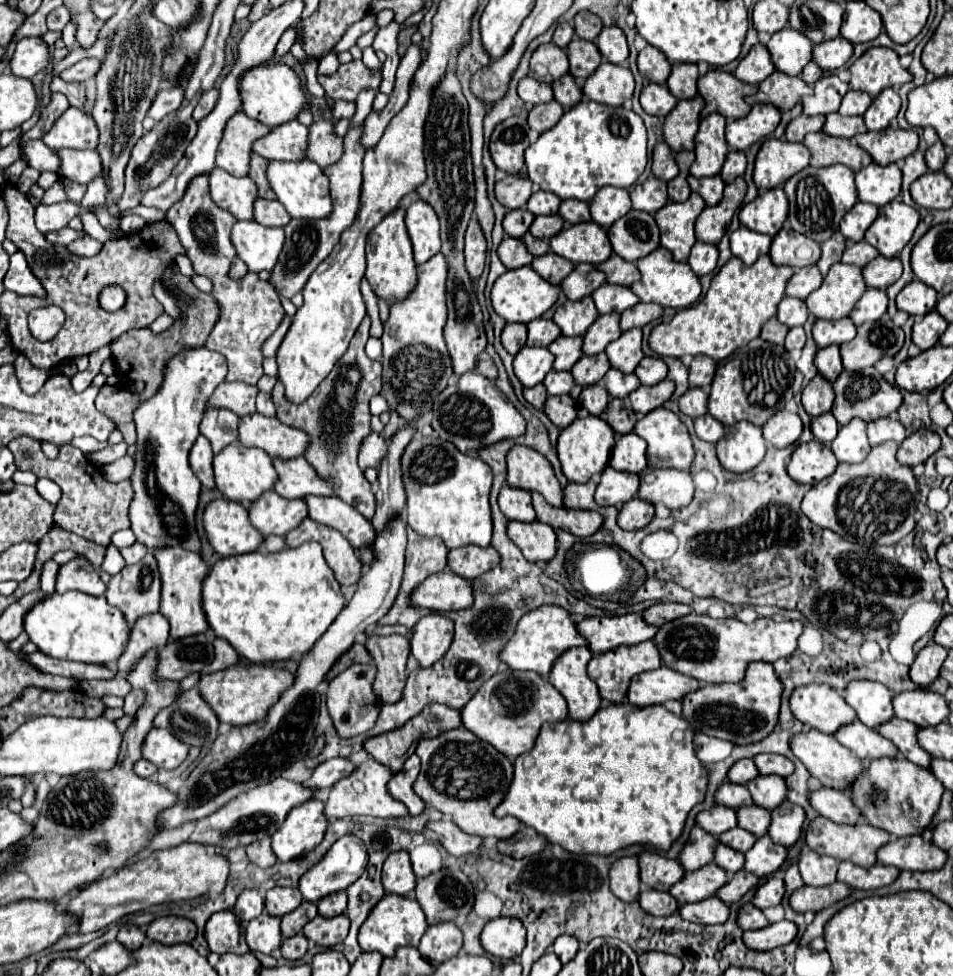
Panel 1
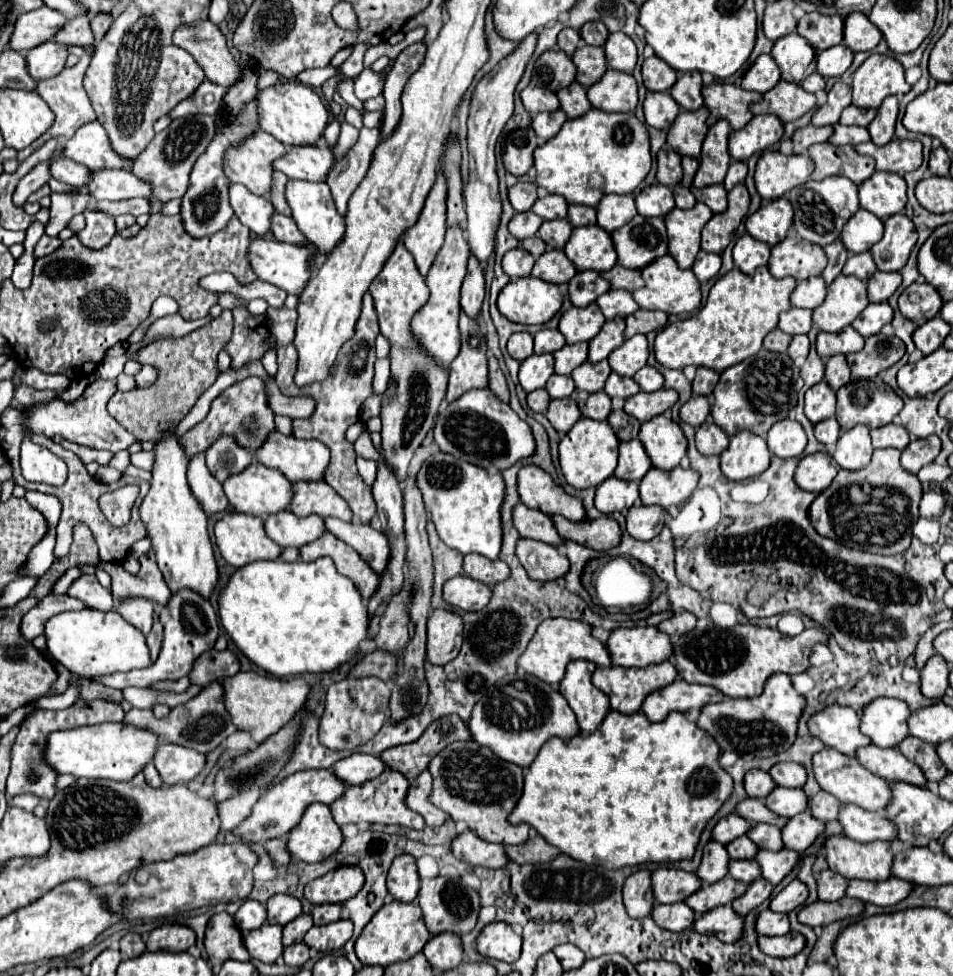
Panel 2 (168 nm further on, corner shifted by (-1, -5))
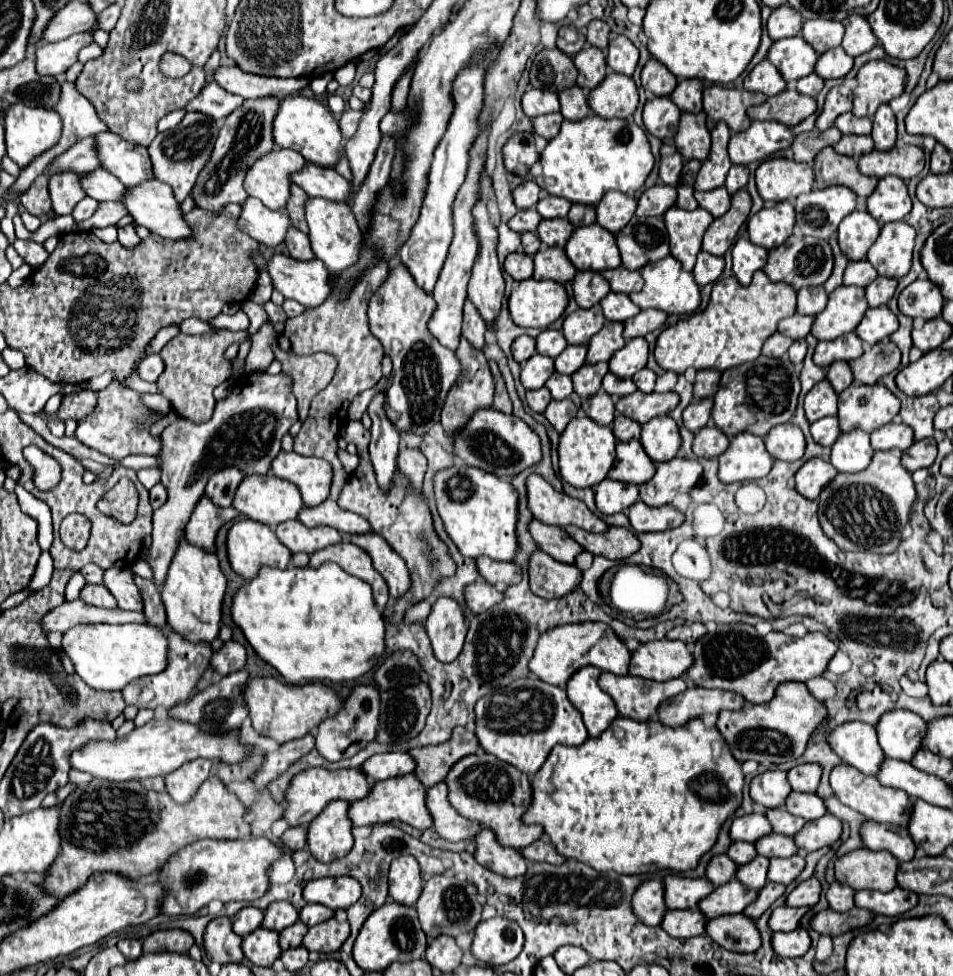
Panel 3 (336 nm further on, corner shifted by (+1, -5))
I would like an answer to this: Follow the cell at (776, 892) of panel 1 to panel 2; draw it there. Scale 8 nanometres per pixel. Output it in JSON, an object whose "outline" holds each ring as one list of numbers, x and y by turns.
{"outline":[[793,879,781,893,777,893,771,899,769,909,775,913,789,913,795,907,803,905,805,899,807,899,807,887,799,879]]}

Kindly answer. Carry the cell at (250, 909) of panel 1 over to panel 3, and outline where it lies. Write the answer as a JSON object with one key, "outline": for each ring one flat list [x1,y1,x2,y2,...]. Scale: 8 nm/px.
{"outline":[[243,907,235,917,233,917,233,931,241,937,247,937,251,931,259,929,263,921,263,911,257,907]]}

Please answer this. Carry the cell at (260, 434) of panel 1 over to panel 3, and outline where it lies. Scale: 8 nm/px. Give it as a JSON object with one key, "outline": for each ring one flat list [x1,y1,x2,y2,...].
{"outline":[[281,451,273,461,271,471,285,481,291,481,299,487,303,503,307,507,317,507,329,497,333,467,319,457,303,457,295,451]]}

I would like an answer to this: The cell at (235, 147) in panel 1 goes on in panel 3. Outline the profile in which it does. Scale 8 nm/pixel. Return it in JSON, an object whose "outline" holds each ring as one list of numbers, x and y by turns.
{"outline":[[275,149,247,171,245,191,273,211,285,209,291,197,291,175,301,171,305,163,305,157,297,151]]}

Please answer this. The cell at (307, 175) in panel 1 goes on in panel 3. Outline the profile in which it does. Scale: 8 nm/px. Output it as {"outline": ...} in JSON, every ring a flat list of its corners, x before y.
{"outline":[[309,199,305,205,305,219,309,225,309,239,313,253,319,261,325,263,331,275,341,275,345,269,353,267,359,261,363,239,357,221,353,219,353,213,349,211,349,205,329,203,327,199]]}

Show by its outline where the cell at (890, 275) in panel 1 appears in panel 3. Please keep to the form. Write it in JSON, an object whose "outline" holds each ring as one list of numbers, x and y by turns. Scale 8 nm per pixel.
{"outline":[[877,277,867,289,867,301,871,307,881,307,881,305,887,305,887,301,893,297,897,289,897,281,895,279,889,279,889,277]]}

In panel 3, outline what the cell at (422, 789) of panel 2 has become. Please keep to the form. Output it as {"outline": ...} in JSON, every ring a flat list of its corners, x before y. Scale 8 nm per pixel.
{"outline":[[439,783,429,789,427,807,435,821,435,831,447,841,467,841,473,839,483,827,477,821,469,821,461,817,447,799,447,785]]}

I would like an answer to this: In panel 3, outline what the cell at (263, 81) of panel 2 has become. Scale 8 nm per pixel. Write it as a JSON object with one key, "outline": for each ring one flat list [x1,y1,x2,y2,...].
{"outline":[[247,99,233,115,225,119,225,125,219,131,213,155,209,163,205,165,205,171,201,171,195,187,193,187,193,199,201,209,217,211,217,207,225,207,227,203,243,203,247,199,247,193,243,189,243,179,247,169,261,159,263,155,271,153,273,143,273,119,279,109,279,99]]}

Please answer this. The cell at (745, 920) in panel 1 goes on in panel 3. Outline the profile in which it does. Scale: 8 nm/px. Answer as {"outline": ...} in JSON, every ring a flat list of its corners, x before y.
{"outline":[[777,907,769,919,769,927,773,931,793,931,799,927,805,913,809,913,811,907]]}

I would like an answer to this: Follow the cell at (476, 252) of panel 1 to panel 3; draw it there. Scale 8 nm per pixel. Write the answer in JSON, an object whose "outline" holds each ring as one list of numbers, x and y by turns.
{"outline":[[465,303,465,313,463,313,463,337,475,347,483,349,485,347,485,323,481,315,477,315,477,309,471,303]]}

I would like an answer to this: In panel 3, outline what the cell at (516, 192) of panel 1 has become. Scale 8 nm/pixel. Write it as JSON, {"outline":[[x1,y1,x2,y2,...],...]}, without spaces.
{"outline":[[527,179,519,187,513,189,513,199,515,199,517,209,535,207,535,203,539,201,539,195,541,195,541,187,533,179]]}

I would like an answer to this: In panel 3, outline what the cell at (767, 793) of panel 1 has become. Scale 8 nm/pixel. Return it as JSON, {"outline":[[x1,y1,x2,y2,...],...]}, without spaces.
{"outline":[[793,791,793,795,789,795,789,803,785,807,787,807,789,813,803,817,805,821,813,821,813,819,827,815,825,801,819,799,817,795,809,795,809,793]]}

